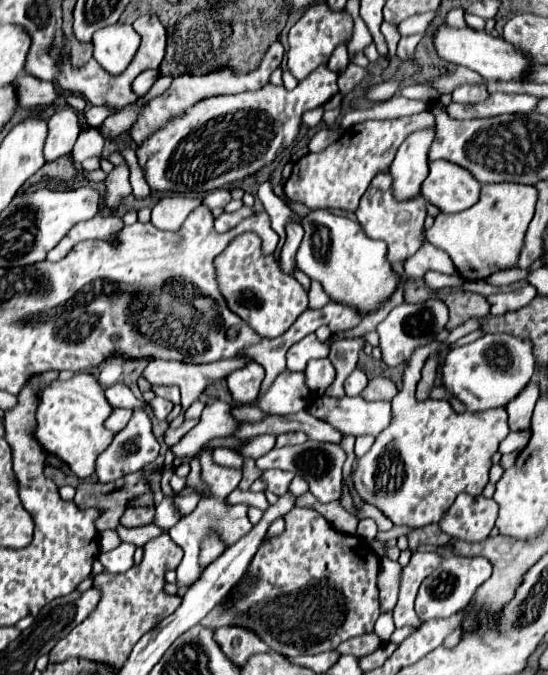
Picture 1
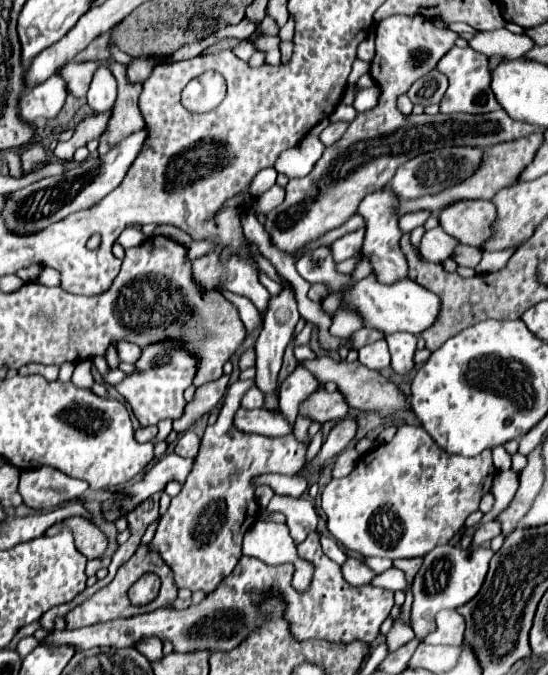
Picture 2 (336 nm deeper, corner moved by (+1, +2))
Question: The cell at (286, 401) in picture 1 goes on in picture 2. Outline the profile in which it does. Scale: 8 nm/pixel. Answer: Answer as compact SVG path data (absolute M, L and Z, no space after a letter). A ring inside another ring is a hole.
M252 387L252 389L244 395L244 399L242 399L242 407L246 407L248 411L250 411L250 409L258 409L258 407L262 407L264 401L266 401L266 395L262 395L262 391L258 391L258 387Z

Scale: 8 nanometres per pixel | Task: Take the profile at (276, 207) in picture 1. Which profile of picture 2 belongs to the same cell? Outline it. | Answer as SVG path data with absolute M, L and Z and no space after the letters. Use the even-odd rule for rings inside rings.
M374 191L374 193L366 195L358 207L358 215L362 215L362 219L366 219L366 237L364 237L360 257L362 255L370 257L372 269L382 283L394 283L394 281L402 279L402 275L406 277L406 271L408 271L406 259L400 251L402 231L398 227L398 203L402 203L402 199L398 199L396 195L390 195L390 191Z

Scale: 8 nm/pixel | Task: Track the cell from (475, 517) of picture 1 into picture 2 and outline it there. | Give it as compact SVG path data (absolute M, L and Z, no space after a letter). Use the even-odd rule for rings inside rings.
M484 521L480 523L480 527L474 531L472 535L472 545L484 545L488 543L492 537L500 535L500 523L496 521Z

